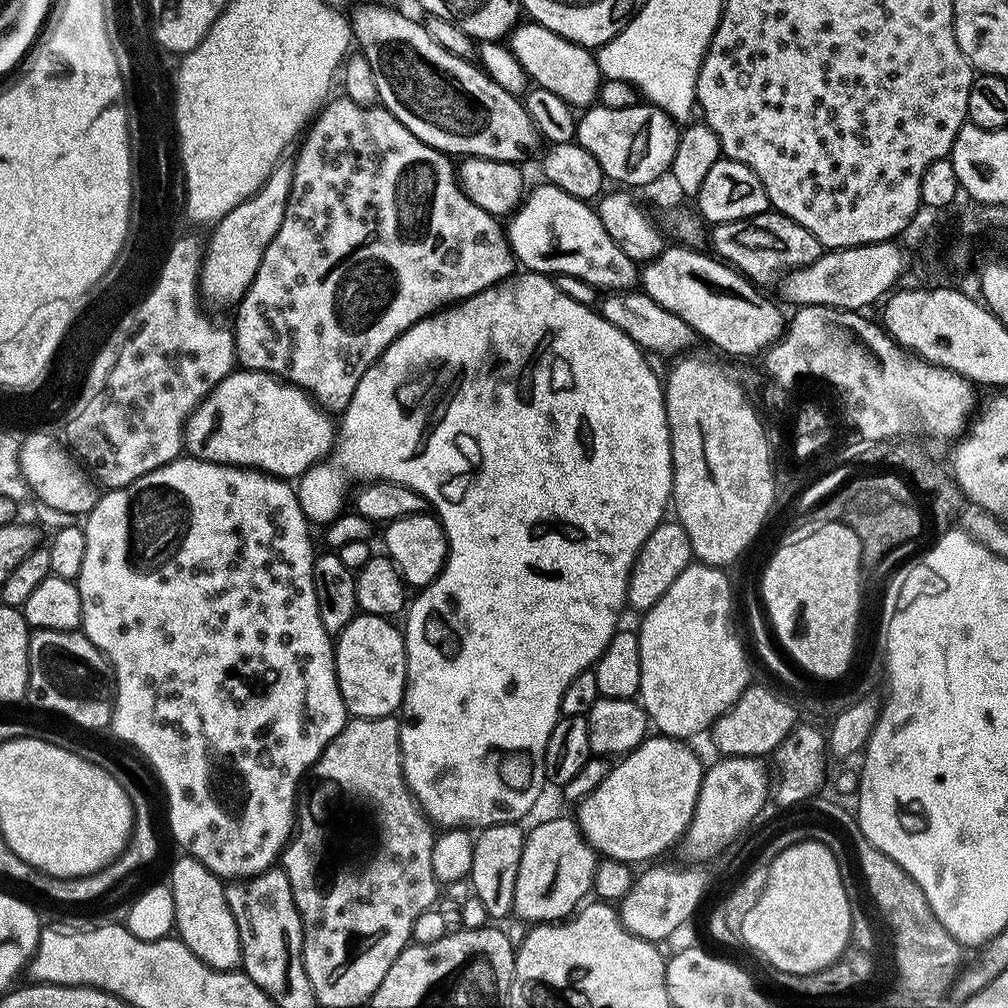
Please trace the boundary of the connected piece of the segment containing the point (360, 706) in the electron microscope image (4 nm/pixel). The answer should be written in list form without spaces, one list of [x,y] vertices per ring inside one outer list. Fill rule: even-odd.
[[[357,614],[335,637],[336,681],[344,705],[348,707],[349,717],[365,720],[390,716],[404,703],[404,689],[408,682],[408,655],[404,649],[403,631],[392,624],[395,623],[383,616]]]

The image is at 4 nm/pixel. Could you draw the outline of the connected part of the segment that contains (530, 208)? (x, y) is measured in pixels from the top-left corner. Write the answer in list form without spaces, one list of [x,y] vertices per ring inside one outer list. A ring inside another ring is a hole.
[[[540,182],[531,192],[532,189],[506,220],[508,245],[521,269],[539,272],[549,278],[573,275],[596,290],[632,290],[637,287],[637,261],[622,254],[618,242],[606,234],[602,218],[589,201],[579,200],[547,182]]]

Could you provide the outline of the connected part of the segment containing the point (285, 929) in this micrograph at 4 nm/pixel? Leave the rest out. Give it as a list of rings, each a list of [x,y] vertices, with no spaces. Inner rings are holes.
[[[273,866],[264,871],[264,882],[252,877],[256,884],[248,885],[244,892],[244,900],[236,900],[236,908],[240,912],[233,914],[241,944],[241,967],[259,989],[274,1001],[280,998],[280,992],[297,994],[299,978],[304,970],[304,959],[301,950],[304,945],[304,928],[301,918],[294,906],[293,892],[289,879],[282,868]],[[252,892],[260,892],[260,896],[252,896]]]

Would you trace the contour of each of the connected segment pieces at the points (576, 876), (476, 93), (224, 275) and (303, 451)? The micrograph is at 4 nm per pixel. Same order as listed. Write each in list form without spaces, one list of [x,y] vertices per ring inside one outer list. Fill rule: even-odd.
[[[556,816],[527,829],[522,846],[522,862],[518,862],[518,876],[514,878],[514,902],[512,911],[528,922],[559,922],[571,917],[581,907],[584,895],[592,892],[598,853],[591,848],[588,839],[581,834],[575,819]]]
[[[384,4],[351,13],[359,51],[374,70],[376,96],[414,138],[452,158],[481,156],[516,164],[535,146],[538,133],[521,97],[502,90],[480,67],[445,50],[430,38],[423,23]]]
[[[281,159],[253,196],[216,221],[211,229],[212,238],[206,242],[204,263],[200,265],[200,295],[205,301],[222,299],[239,302],[248,293],[254,274],[258,274],[266,246],[270,246],[274,234],[278,234],[278,226],[282,226],[292,189],[293,167],[291,159]]]
[[[234,370],[189,414],[184,447],[189,457],[198,460],[250,468],[277,478],[299,478],[333,451],[338,428],[328,415],[308,393],[287,380],[269,372]]]

